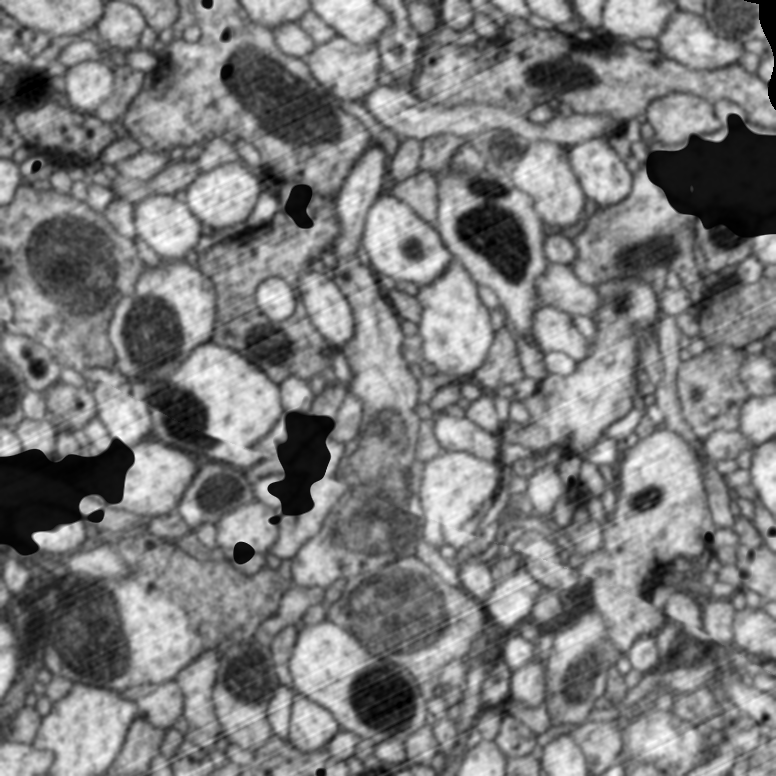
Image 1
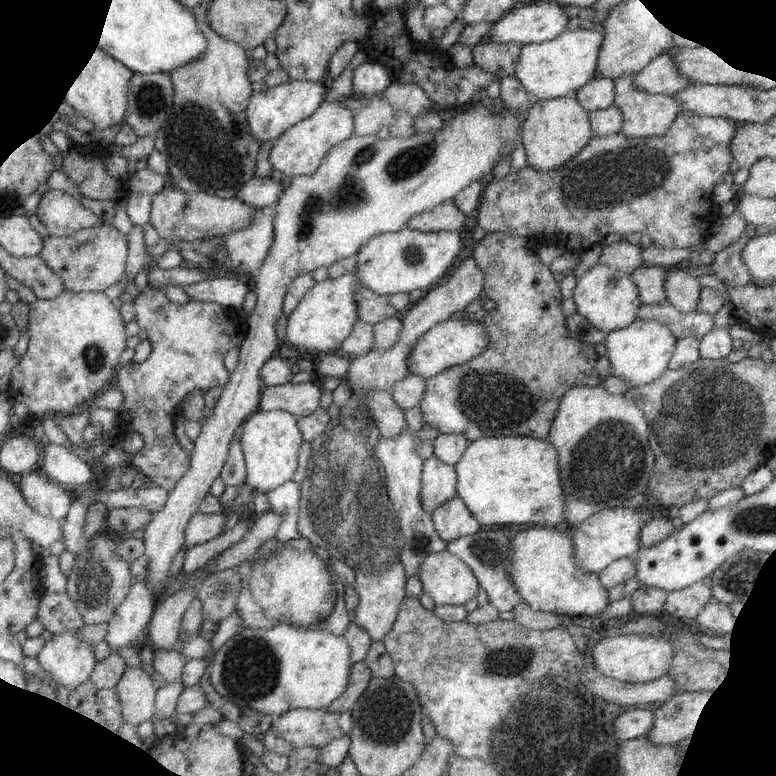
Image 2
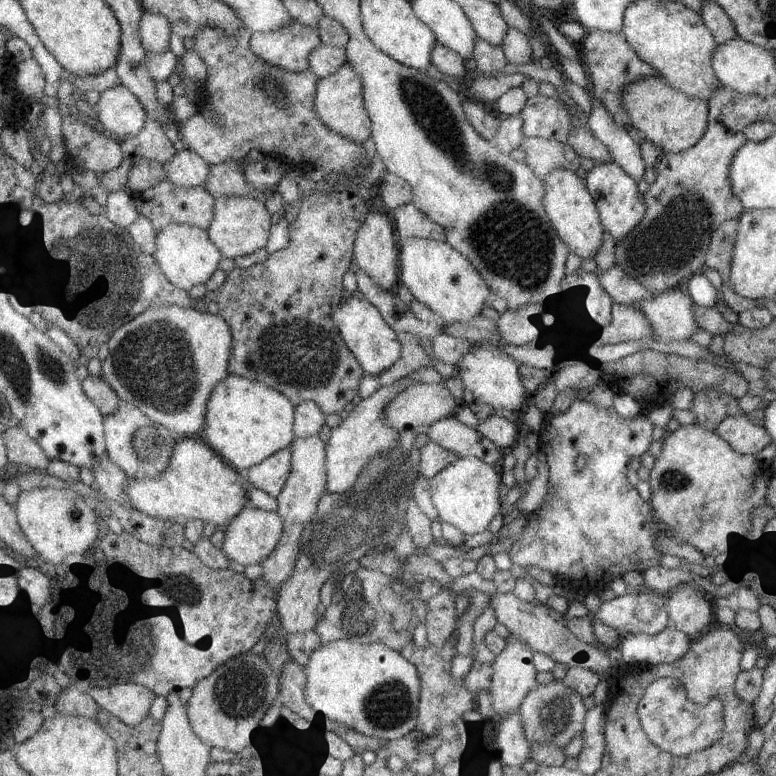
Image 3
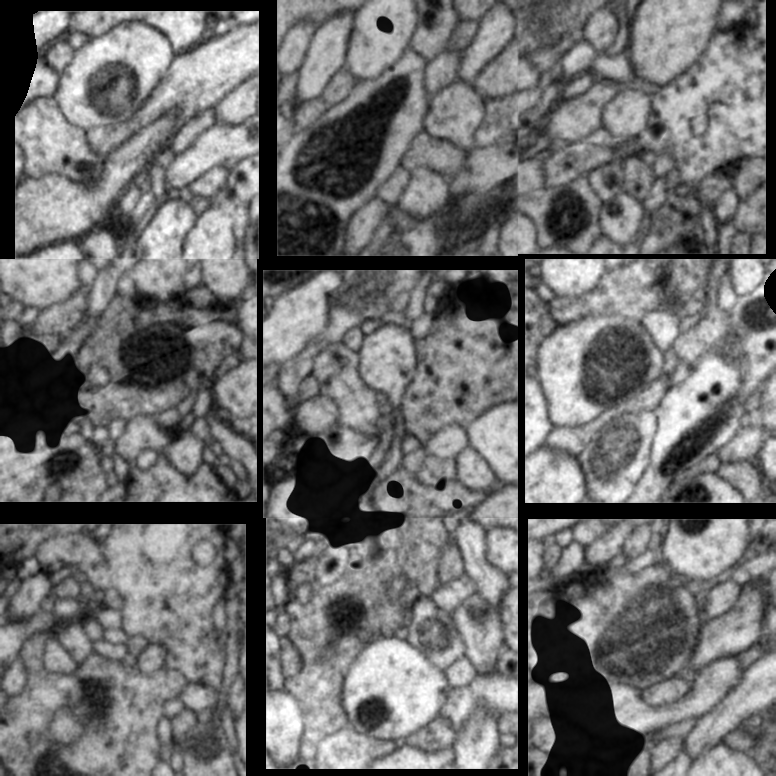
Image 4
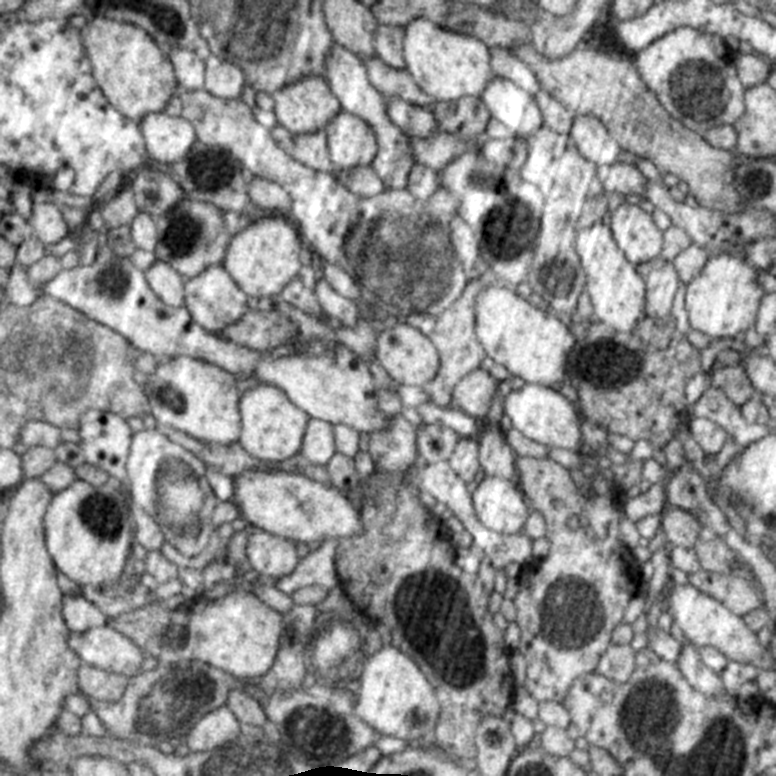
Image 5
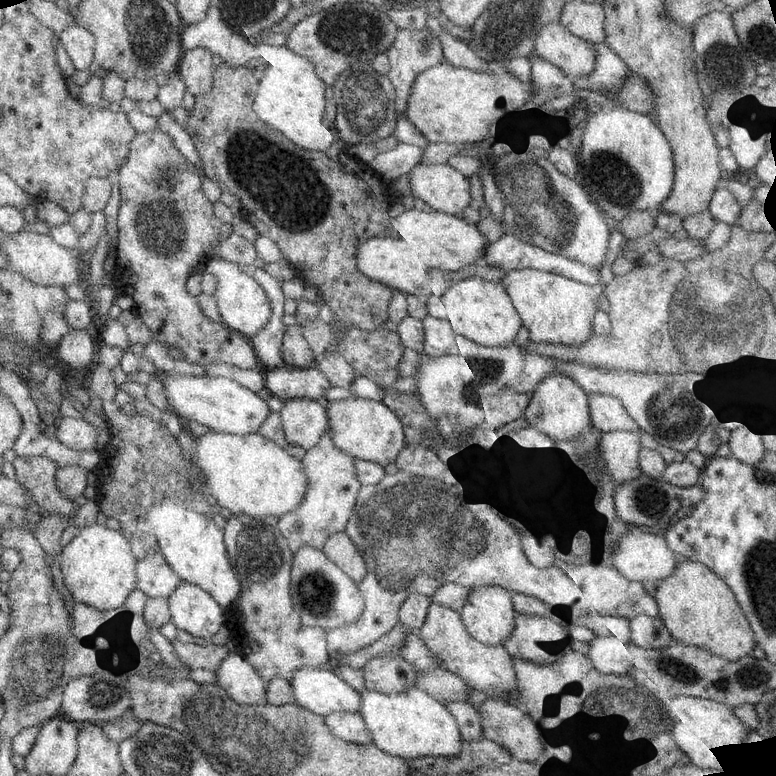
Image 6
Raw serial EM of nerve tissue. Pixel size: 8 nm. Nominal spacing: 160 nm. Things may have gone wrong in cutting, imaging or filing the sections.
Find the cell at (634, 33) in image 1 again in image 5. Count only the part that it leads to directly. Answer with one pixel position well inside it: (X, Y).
(693, 73)

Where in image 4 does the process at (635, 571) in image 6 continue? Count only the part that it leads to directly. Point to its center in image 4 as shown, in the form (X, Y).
(626, 117)

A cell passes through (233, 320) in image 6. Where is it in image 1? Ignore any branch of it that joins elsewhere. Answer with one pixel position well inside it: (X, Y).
(454, 486)

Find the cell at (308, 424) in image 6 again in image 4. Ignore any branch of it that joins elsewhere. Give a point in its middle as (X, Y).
(315, 416)

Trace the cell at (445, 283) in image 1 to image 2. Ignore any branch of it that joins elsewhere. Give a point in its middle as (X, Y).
(328, 315)

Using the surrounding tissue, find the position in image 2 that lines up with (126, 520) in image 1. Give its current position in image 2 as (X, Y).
(572, 623)

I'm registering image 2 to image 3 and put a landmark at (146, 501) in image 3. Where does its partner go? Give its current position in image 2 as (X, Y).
(553, 597)

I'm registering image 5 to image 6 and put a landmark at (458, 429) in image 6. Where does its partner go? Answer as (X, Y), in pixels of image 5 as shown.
(334, 341)

